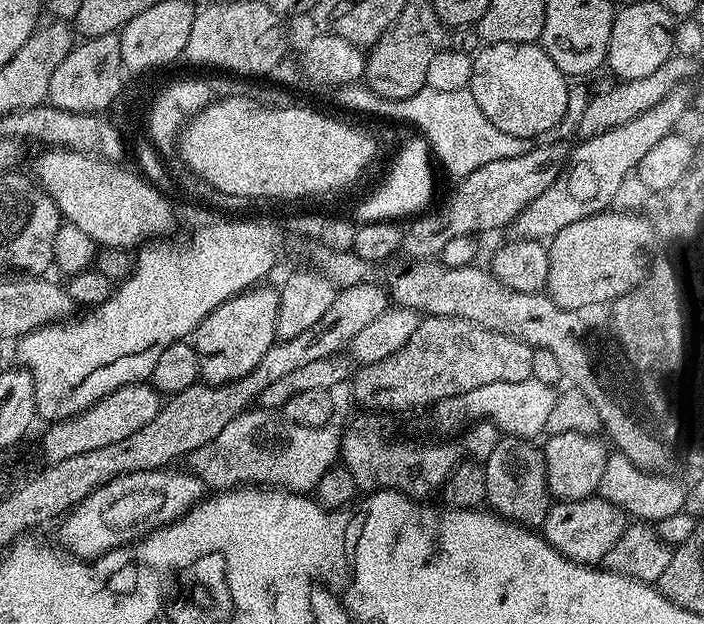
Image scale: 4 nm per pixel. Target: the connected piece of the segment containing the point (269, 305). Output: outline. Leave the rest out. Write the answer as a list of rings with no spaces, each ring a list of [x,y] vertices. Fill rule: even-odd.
[[[256,286],[222,302],[194,333],[194,347],[200,359],[199,379],[205,384],[229,384],[242,378],[262,362],[262,354],[276,343],[276,311],[280,293],[275,287]]]

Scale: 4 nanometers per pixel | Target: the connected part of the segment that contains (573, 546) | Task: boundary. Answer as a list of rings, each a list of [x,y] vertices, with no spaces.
[[[593,494],[584,500],[556,500],[546,514],[542,525],[542,535],[547,544],[554,546],[554,550],[558,550],[566,559],[573,560],[575,564],[596,566],[603,561],[605,554],[610,550],[610,546],[619,542],[629,523],[629,517],[623,510],[610,502],[606,502],[599,494]]]

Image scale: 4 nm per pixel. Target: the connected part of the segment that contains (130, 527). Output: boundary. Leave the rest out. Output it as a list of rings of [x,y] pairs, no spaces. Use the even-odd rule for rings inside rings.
[[[150,468],[141,472],[123,472],[98,486],[59,521],[59,547],[81,560],[97,560],[110,550],[133,543],[149,525],[163,526],[179,520],[204,499],[206,485],[191,470],[172,471],[176,470]]]

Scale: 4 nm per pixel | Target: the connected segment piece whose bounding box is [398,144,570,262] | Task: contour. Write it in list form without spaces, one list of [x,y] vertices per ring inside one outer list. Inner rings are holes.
[[[544,144],[541,148],[540,145],[534,146],[526,154],[518,154],[518,158],[498,158],[498,162],[486,162],[486,166],[478,166],[478,170],[459,177],[455,181],[456,189],[440,205],[437,203],[431,210],[416,216],[408,224],[412,225],[403,229],[399,251],[404,251],[409,256],[407,259],[412,262],[432,260],[439,257],[442,246],[446,246],[446,242],[451,242],[456,236],[476,238],[479,237],[479,232],[492,232],[503,224],[504,227],[509,225],[523,208],[528,208],[530,202],[538,198],[538,194],[542,194],[542,190],[546,190],[556,181],[556,173],[565,163],[569,151],[569,145],[564,144]]]

